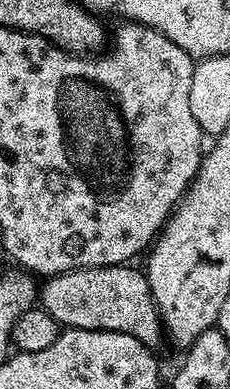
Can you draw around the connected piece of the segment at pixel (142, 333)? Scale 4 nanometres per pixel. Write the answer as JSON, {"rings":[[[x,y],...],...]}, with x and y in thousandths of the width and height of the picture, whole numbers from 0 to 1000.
{"rings":[[[578,679],[400,684],[200,712],[170,735],[170,787],[270,841],[304,848],[535,853],[552,864],[587,864],[587,874],[652,895],[683,895],[700,869],[709,879],[709,841],[683,815],[648,717]]]}

